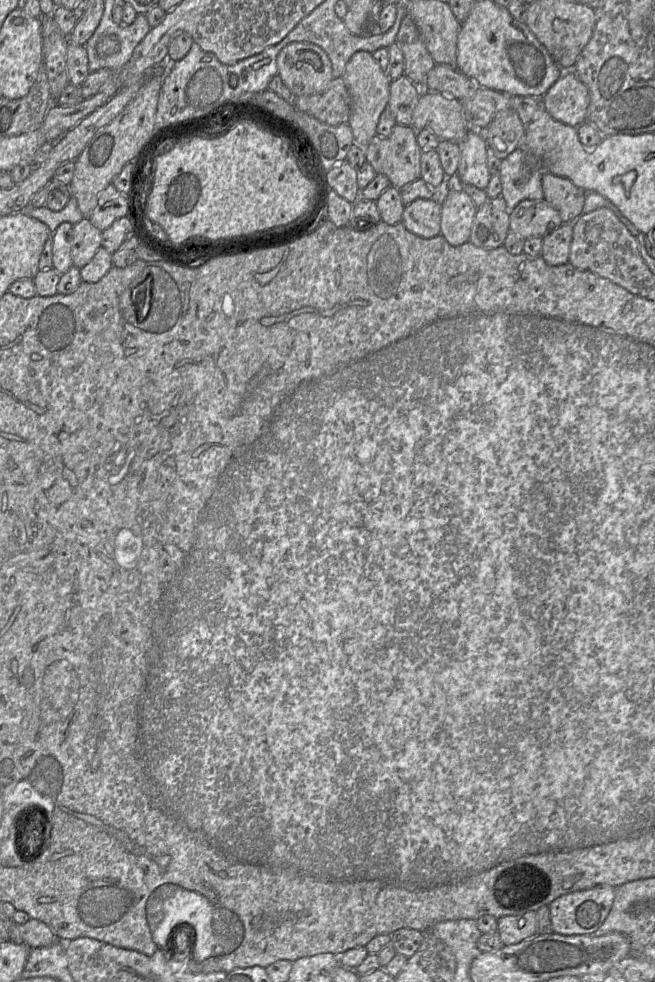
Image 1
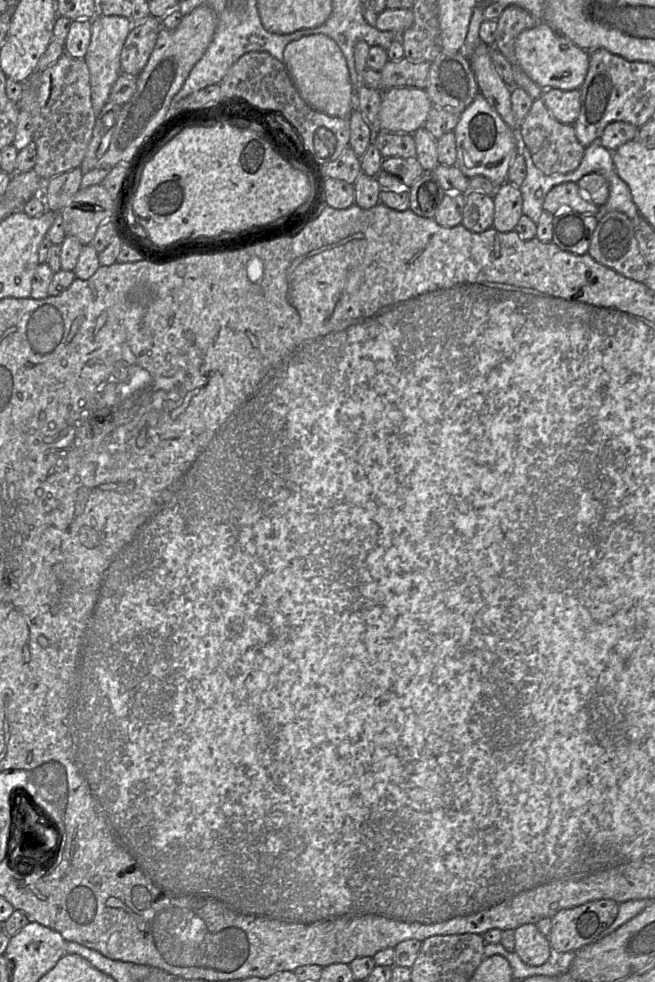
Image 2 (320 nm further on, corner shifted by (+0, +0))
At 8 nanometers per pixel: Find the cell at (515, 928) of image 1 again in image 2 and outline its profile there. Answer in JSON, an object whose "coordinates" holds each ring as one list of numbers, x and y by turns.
{"coordinates":[[524,924,514,930,514,952,530,966,540,966,552,956,548,936,543,935,535,924]]}

